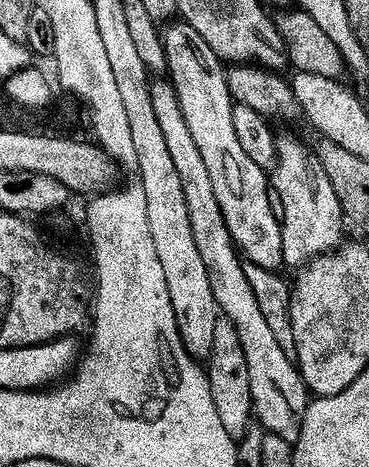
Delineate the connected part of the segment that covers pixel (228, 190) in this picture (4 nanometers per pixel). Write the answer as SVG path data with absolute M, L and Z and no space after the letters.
M184 22L176 23L170 23L168 25L170 28L164 29L163 32L167 79L179 98L179 110L183 110L183 122L187 122L187 130L191 130L191 139L195 141L195 146L207 166L207 175L211 177L211 186L215 190L215 202L219 202L219 210L223 210L225 225L240 255L250 264L258 264L274 270L280 269L283 258L283 234L279 212L271 195L271 180L266 169L255 166L254 160L243 150L243 145L235 135L235 126L231 122L231 110L235 101L227 86L226 65L215 54L215 50L211 50L211 46L203 42L203 37L191 25Z

